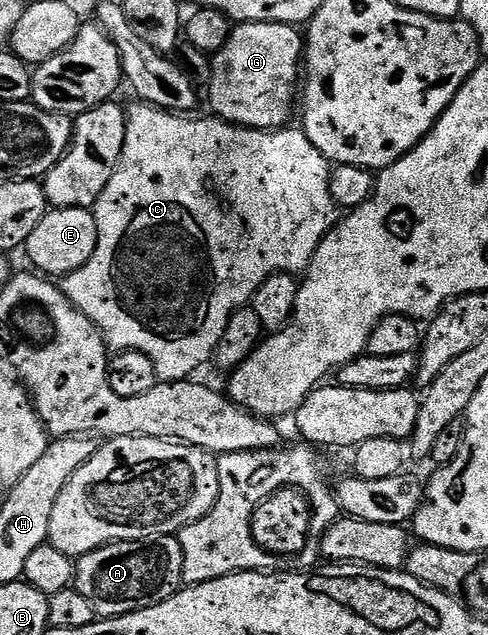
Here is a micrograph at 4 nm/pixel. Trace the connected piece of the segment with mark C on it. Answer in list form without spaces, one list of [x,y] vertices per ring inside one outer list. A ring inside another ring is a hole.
[[[144,103],[136,104],[127,109],[121,162],[111,175],[111,183],[103,187],[97,204],[92,206],[93,218],[99,231],[95,255],[87,259],[84,267],[65,276],[60,287],[69,302],[93,321],[110,350],[137,349],[140,353],[145,353],[151,363],[155,363],[155,371],[162,382],[183,381],[192,378],[196,369],[213,361],[213,352],[219,339],[223,339],[223,331],[227,331],[231,315],[252,302],[258,287],[267,278],[275,273],[301,275],[308,269],[319,243],[339,220],[339,210],[331,195],[331,162],[317,150],[315,143],[311,143],[311,139],[307,139],[300,128],[286,127],[276,131],[246,129],[243,125],[231,125],[228,121],[222,121],[216,115],[201,117],[196,121],[196,116],[193,115],[154,109],[152,105]]]

